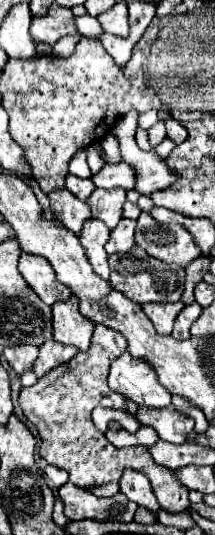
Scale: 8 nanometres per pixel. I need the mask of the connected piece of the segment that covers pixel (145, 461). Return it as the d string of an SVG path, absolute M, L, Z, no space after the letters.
M95 324L92 345L87 352L76 353L68 363L40 377L36 385L24 387L20 391L18 401L20 401L22 413L38 431L40 457L54 467L66 469L74 485L88 489L108 481L120 481L124 469L130 467L144 473L150 479L152 491L164 511L184 513L190 507L188 489L184 489L176 481L176 477L172 477L172 469L164 469L156 465L148 449L142 445L126 447L126 449L114 447L92 423L92 409L98 405L124 409L126 399L122 399L122 395L118 399L118 393L110 391L110 387L106 385L111 363L124 351L126 351L126 341L118 331Z

